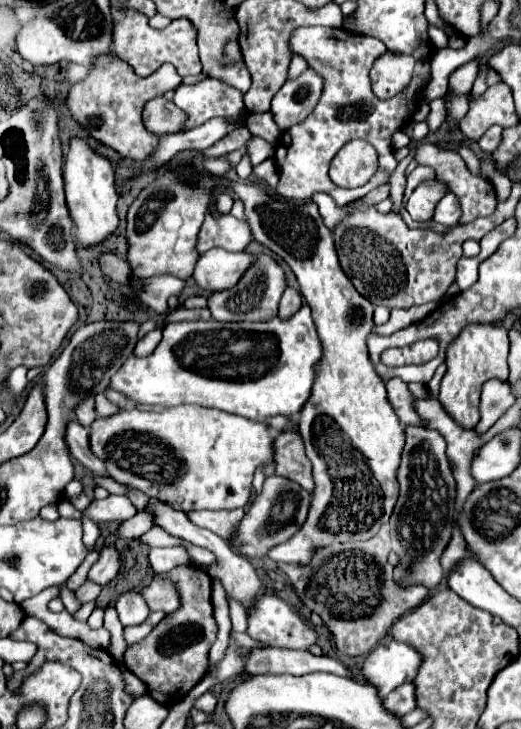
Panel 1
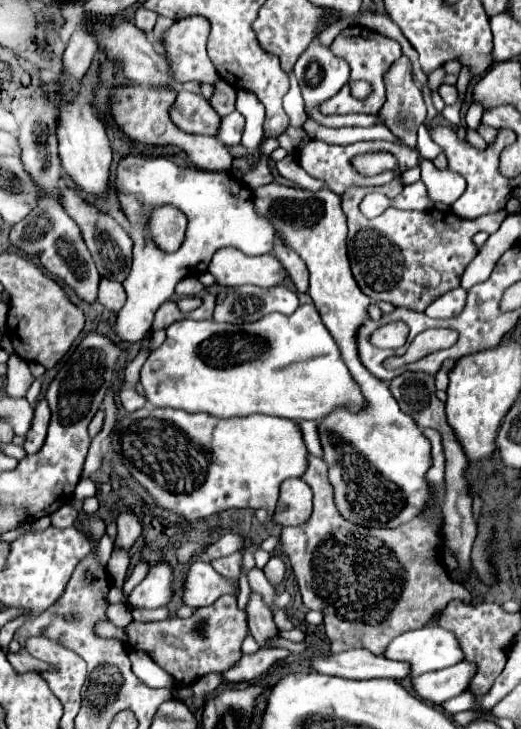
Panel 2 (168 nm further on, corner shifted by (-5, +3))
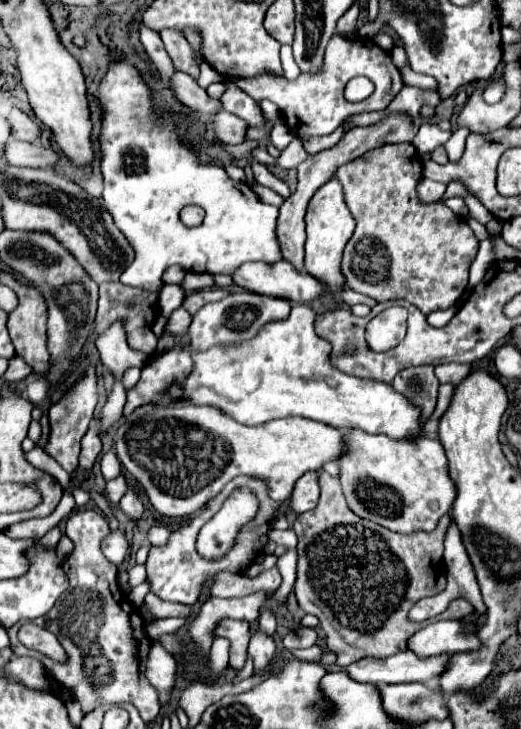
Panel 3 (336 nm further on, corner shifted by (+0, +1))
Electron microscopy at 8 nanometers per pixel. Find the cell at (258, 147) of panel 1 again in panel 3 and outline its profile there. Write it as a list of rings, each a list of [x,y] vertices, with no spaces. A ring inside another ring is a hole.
[[[276,124],[274,130],[272,130],[272,144],[278,148],[278,150],[284,150],[286,144],[294,138],[292,130],[288,130],[286,124]]]

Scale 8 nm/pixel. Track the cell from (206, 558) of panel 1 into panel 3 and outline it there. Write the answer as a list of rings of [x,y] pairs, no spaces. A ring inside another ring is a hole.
[[[262,610],[258,622],[260,622],[260,630],[262,630],[264,634],[274,636],[274,632],[276,632],[276,618],[274,618],[274,614],[272,614],[270,610]]]

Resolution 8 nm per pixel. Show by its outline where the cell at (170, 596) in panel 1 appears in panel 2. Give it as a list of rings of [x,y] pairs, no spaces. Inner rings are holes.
[[[191,562],[183,576],[183,604],[191,608],[213,604],[219,596],[231,594],[235,586],[219,576],[211,564]]]

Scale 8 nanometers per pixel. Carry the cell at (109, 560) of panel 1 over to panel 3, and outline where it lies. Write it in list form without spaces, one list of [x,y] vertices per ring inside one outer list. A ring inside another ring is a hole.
[[[128,488],[128,492],[122,496],[120,500],[120,508],[124,510],[126,516],[130,516],[132,520],[138,520],[144,512],[144,504],[140,500],[140,496],[134,492],[134,488]]]

